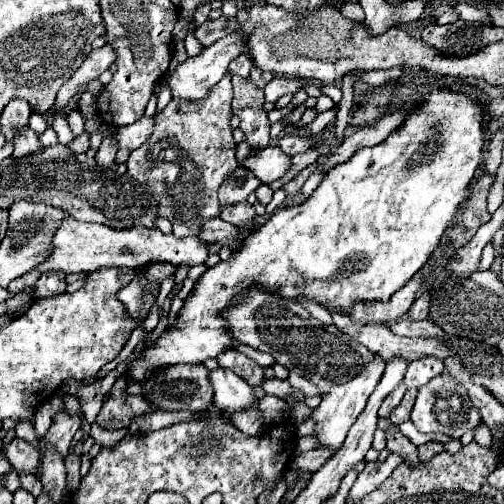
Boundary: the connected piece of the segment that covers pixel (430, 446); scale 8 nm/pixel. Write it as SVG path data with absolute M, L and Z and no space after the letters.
M431 441L431 443L419 445L419 447L417 447L417 451L419 451L419 459L421 459L421 463L427 463L427 461L429 461L429 459L433 459L437 453L445 451L445 447L443 447L443 443Z

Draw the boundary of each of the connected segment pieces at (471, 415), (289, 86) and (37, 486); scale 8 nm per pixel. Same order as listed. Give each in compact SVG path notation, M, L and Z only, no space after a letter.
M443 371L441 375L431 379L431 383L419 389L415 407L411 411L411 421L421 433L439 431L453 439L459 439L465 431L475 427L481 421L481 417L477 415L477 409L473 407L473 403L469 403L469 397L465 395L465 387L461 387L459 383L453 383L453 379L449 379L449 375L445 375Z
M285 77L273 78L264 88L265 100L276 102L287 93L296 93L299 90L300 81Z
M20 474L19 481L21 487L29 491L35 499L37 499L42 493L43 486L39 478L35 477L32 474Z

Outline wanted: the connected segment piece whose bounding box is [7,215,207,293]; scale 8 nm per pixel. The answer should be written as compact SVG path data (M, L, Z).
M65 215L61 221L61 227L53 233L53 241L51 241L53 249L51 253L45 257L43 263L39 263L37 267L33 267L29 273L13 279L9 283L9 291L11 293L21 293L27 287L33 287L37 283L37 279L43 273L51 273L51 271L59 271L59 273L79 273L79 271L95 271L101 267L129 267L129 269L137 269L145 263L153 263L153 261L167 261L173 265L199 265L205 263L207 257L207 245L201 243L199 239L191 239L191 237L175 237L171 235L163 235L157 227L147 229L147 227L131 227L131 229L111 229L107 225L99 225L99 223L85 223L85 221L77 221L71 215Z

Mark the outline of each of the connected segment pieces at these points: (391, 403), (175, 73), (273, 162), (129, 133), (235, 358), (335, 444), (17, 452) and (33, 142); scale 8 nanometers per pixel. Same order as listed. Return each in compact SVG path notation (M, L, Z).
M401 385L401 387L397 387L397 391L393 391L391 395L387 395L385 401L383 401L383 405L381 405L381 409L379 409L379 417L389 417L389 413L399 405L399 401L401 401L401 397L403 397L405 391L407 391L405 385Z
M231 33L223 39L219 39L217 43L213 43L211 47L205 47L199 55L187 57L183 63L179 63L173 71L167 73L167 85L171 87L171 95L175 99L191 99L191 101L193 99L205 99L211 93L211 89L223 79L229 63L241 53L245 53L243 51L243 39L239 33Z
M265 147L257 153L251 153L241 165L253 171L261 183L271 183L281 179L291 169L291 157L279 147Z
M147 115L137 119L137 123L131 123L131 125L125 125L121 129L117 129L117 133L115 133L115 139L119 143L117 163L125 163L129 159L131 151L141 147L151 137L153 129L155 129L153 117L147 117Z
M233 349L223 351L221 355L217 355L217 363L221 367L227 367L231 371L235 371L237 375L241 375L251 387L259 387L263 381L263 369L249 357L245 357L243 353L237 353Z
M375 355L373 361L365 365L365 369L361 371L359 377L353 377L345 385L337 385L329 393L323 395L321 405L317 409L313 409L313 415L311 415L317 421L317 439L321 441L321 445L329 445L329 447L333 447L333 451L337 451L341 447L349 427L355 423L359 413L365 409L365 403L367 403L369 395L373 393L373 387L377 387L379 379L383 375L383 369L385 369L385 359L381 355Z
M15 437L11 443L5 443L5 455L9 457L11 465L17 469L17 471L23 471L23 473L33 473L35 467L39 465L39 449L33 447L29 441L25 439L19 439Z
M21 127L13 137L13 145L15 145L15 151L11 157L15 157L15 159L29 157L29 155L35 155L45 149L39 143L39 133L35 133L31 127Z

